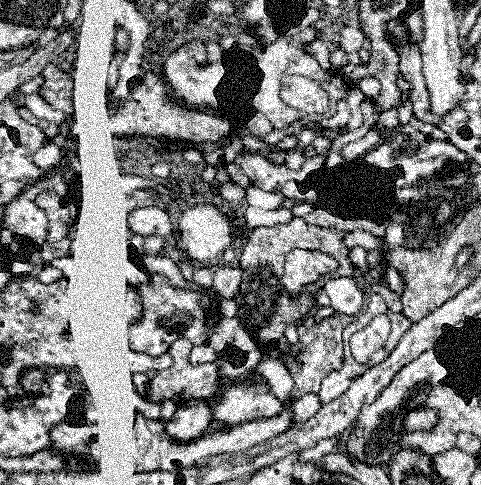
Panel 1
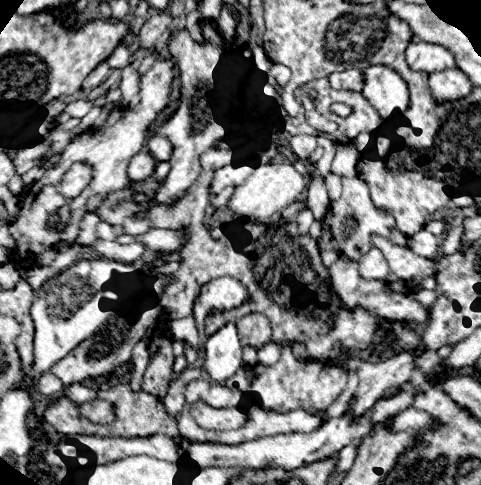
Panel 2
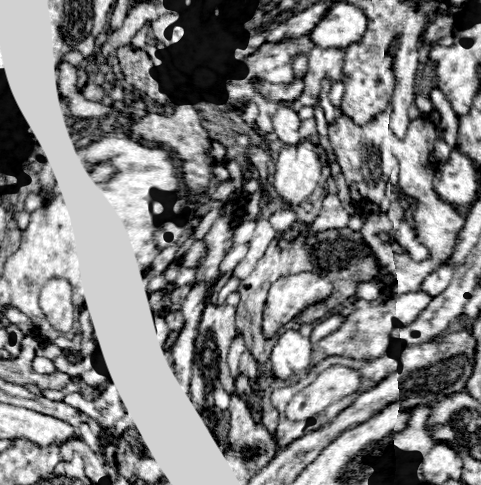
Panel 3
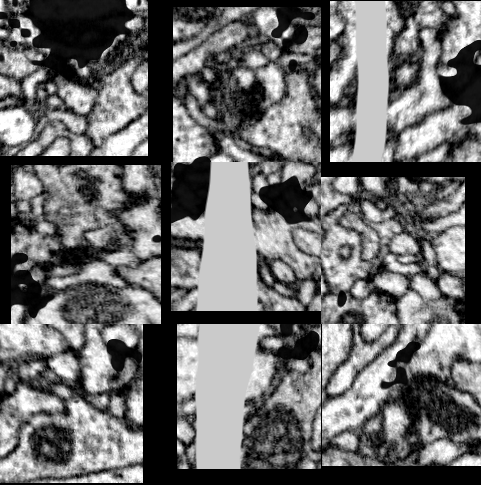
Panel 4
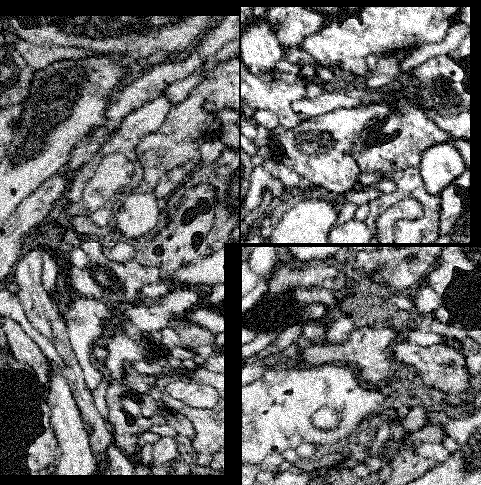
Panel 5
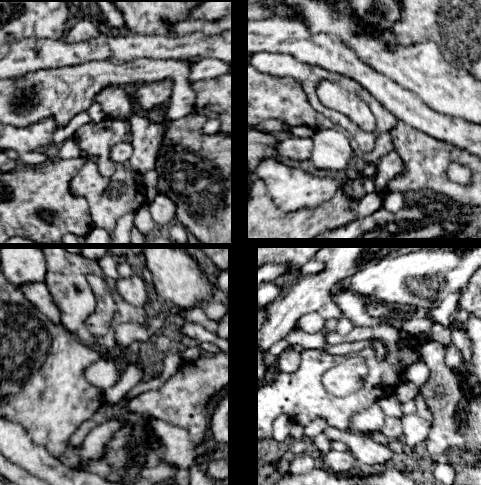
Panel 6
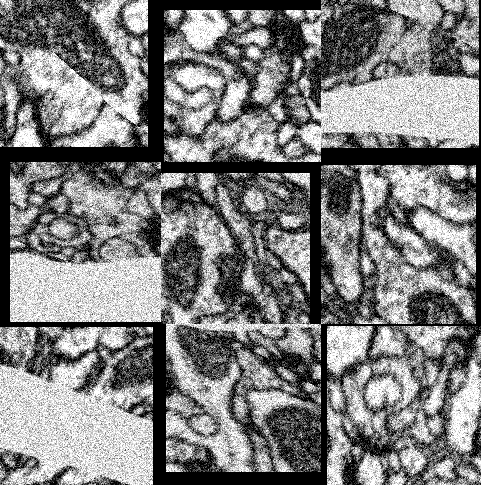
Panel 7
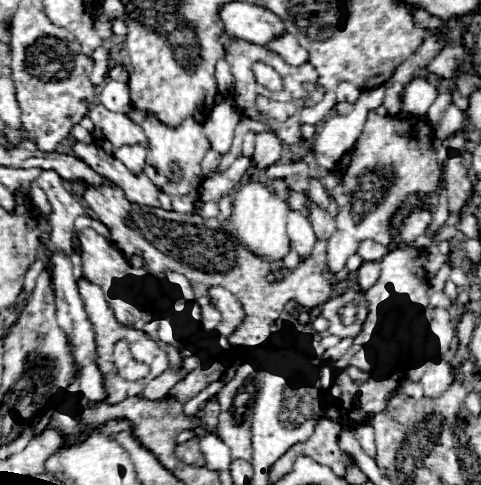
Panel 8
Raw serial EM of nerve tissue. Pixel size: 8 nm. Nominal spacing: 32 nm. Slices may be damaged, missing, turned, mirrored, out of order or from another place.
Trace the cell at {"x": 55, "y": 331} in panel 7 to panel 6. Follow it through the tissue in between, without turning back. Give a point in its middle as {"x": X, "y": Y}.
{"x": 96, "y": 114}

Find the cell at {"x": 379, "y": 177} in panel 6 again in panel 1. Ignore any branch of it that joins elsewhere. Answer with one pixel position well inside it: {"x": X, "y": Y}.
{"x": 393, "y": 280}

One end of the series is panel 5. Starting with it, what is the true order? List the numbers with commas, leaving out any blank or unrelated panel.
5, 3, 1, 6, 4, 2, 8, 7

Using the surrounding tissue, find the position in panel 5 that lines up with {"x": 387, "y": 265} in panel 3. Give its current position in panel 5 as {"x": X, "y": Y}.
{"x": 233, "y": 136}

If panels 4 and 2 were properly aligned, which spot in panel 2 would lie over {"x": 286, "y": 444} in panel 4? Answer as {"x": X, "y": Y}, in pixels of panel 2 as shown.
{"x": 274, "y": 277}

